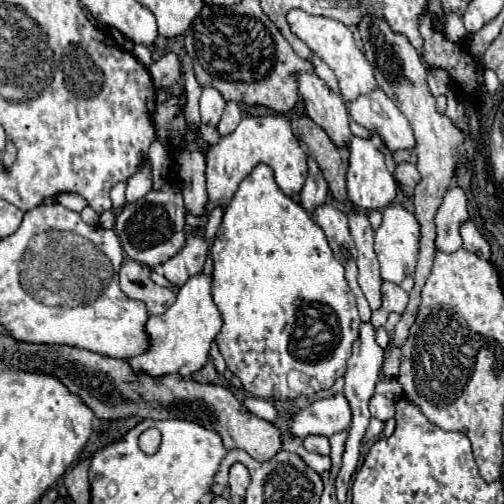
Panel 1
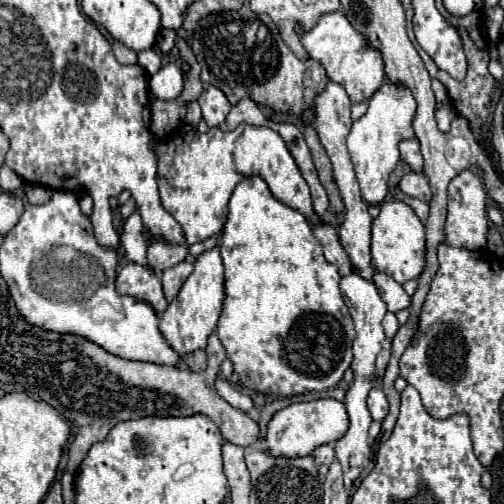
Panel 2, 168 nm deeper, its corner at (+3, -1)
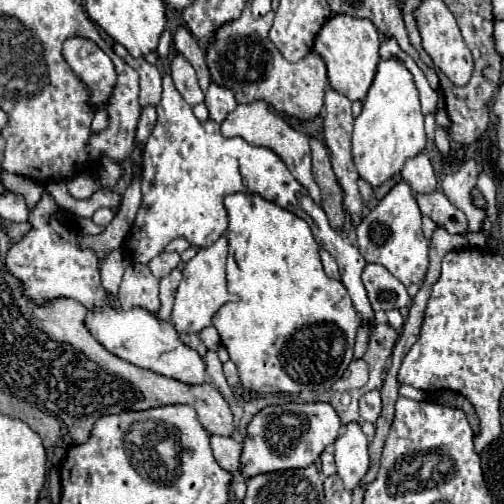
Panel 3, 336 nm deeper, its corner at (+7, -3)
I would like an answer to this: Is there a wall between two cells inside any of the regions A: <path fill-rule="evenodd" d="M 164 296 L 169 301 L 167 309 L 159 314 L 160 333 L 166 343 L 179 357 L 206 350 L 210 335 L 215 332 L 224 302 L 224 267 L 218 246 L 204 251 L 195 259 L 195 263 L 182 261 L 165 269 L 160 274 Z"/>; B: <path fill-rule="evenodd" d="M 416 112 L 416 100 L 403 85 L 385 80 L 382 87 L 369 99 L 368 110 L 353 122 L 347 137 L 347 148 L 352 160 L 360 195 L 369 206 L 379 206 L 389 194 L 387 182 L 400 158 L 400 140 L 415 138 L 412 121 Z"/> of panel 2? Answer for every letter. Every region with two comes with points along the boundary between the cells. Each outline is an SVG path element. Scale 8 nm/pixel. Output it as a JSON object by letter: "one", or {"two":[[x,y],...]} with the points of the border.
{"A":{"two":[[194,264],[191,272],[170,302]]},"B":"one"}

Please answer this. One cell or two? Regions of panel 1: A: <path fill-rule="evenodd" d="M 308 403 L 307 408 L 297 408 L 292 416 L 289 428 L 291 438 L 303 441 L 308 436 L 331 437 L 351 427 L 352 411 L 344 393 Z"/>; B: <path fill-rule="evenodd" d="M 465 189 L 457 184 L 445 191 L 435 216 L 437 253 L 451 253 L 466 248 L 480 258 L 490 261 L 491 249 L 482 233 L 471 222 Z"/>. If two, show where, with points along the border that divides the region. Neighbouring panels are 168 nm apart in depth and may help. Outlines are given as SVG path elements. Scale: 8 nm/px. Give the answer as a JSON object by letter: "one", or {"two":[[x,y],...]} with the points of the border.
{"A":"one","B":{"two":[[470,222],[465,222],[460,227],[464,246]]}}

